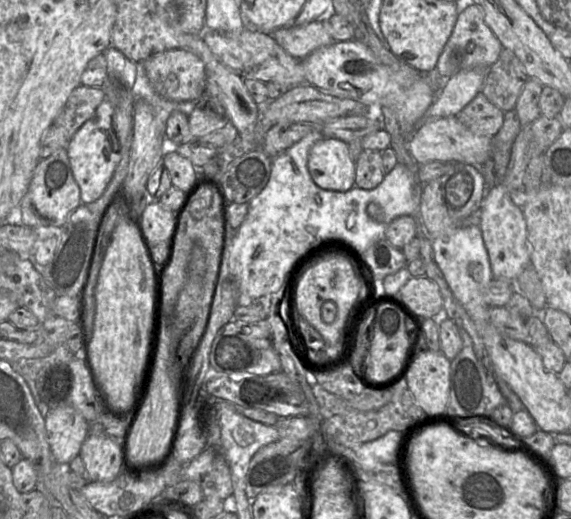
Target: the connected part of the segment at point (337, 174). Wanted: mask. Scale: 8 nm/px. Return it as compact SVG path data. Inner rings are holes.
M325 137L317 141L309 151L307 166L322 189L345 192L355 186L355 164L343 140Z

